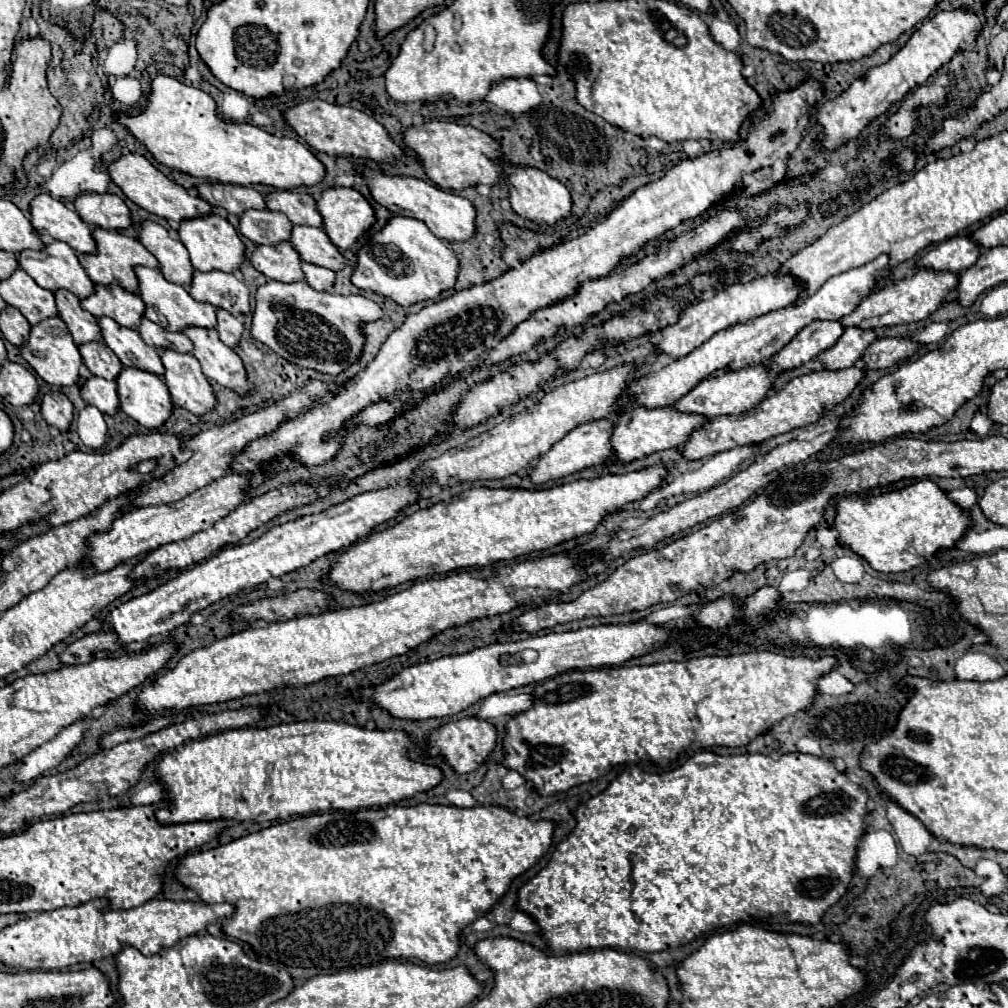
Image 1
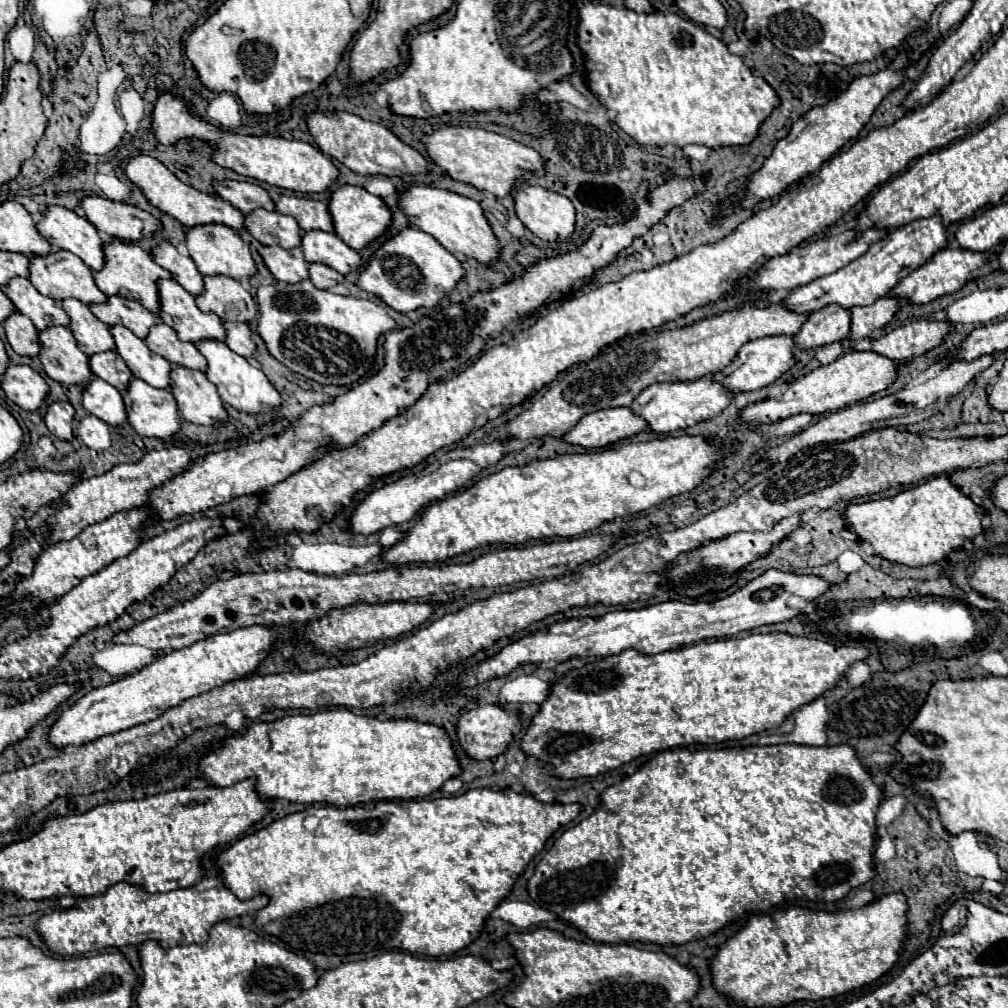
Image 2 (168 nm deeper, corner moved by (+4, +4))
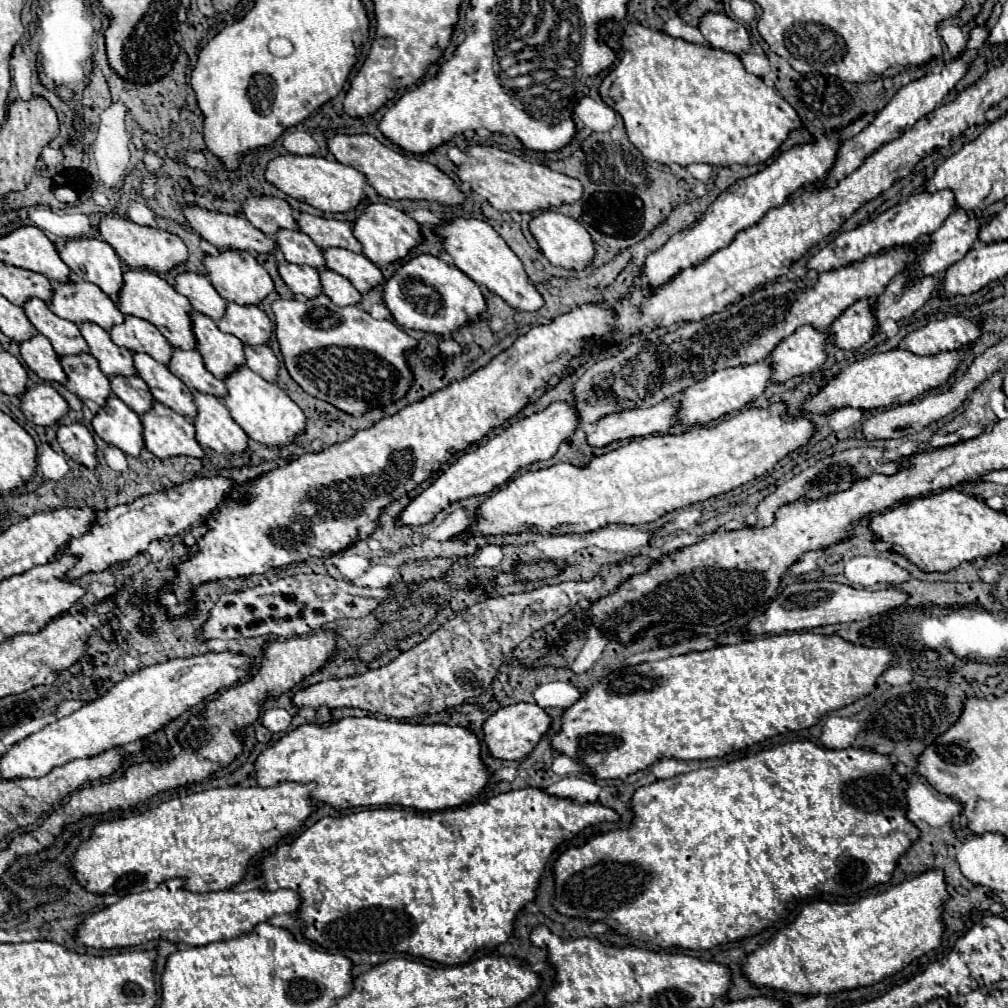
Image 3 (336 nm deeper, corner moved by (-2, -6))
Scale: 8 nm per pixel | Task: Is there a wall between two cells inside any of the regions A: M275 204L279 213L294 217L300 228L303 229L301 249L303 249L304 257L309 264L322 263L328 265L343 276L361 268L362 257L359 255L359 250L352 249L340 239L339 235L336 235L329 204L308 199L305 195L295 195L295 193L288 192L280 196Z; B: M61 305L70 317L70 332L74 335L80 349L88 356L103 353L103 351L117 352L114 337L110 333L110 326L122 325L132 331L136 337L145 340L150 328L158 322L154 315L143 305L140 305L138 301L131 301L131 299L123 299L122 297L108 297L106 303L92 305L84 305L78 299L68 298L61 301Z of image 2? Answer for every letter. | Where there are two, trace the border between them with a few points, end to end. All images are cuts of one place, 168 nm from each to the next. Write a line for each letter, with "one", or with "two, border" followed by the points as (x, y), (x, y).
A: two, border (303, 232), (313, 229), (334, 232)
B: two, border (89, 305), (89, 310), (99, 320), (109, 326)

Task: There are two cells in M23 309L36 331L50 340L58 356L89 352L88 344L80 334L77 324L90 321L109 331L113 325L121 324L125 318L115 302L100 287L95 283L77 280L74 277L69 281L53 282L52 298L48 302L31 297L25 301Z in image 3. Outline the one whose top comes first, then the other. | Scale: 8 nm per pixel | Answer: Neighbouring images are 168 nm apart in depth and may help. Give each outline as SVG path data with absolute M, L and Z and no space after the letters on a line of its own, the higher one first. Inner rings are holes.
M72 277L69 281L53 282L52 298L47 302L47 306L62 319L79 324L84 321L90 321L100 325L100 327L109 331L113 325L121 324L124 321L124 314L116 307L115 302L100 289L95 283L77 280Z
M31 297L25 301L23 309L36 331L50 340L58 356L89 352L88 344L80 334L77 324L52 313L47 302Z

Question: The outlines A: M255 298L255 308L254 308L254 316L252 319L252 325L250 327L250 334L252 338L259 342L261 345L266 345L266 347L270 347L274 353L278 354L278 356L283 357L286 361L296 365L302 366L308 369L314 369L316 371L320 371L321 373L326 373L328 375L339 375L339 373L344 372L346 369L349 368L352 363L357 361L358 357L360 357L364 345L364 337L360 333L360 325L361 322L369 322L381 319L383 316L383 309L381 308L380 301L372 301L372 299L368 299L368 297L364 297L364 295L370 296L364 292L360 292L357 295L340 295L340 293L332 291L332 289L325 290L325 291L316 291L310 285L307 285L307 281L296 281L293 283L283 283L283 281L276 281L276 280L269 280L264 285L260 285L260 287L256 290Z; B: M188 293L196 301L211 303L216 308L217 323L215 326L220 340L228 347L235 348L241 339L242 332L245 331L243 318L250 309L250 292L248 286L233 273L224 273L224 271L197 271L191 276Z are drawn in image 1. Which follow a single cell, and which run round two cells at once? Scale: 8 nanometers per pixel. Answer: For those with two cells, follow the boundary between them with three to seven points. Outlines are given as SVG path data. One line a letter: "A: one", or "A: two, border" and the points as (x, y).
A: one
B: two, border (216, 308), (225, 308), (241, 317)

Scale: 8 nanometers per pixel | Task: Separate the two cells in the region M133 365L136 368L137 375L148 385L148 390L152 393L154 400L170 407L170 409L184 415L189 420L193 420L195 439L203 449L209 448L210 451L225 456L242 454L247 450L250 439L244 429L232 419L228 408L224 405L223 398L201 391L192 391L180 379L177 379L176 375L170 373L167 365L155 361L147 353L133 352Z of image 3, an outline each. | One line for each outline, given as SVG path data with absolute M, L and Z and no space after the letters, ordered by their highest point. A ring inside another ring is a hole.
M133 352L133 365L137 375L148 385L154 400L193 420L197 415L193 391L177 379L176 375L170 373L167 365L141 352Z
M193 391L197 415L193 417L195 439L203 449L209 448L218 454L242 454L250 439L244 429L232 419L223 398Z

